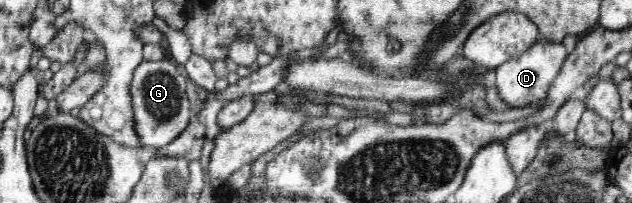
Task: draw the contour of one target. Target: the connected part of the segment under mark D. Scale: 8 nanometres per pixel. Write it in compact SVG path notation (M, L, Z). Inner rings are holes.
M546 40L536 41L526 52L497 66L494 69L495 86L500 99L508 104L510 110L523 108L532 103L542 103L545 99L548 99L548 88L554 82L554 78L558 76L568 53L563 43Z

